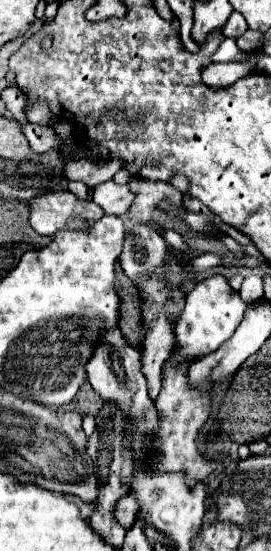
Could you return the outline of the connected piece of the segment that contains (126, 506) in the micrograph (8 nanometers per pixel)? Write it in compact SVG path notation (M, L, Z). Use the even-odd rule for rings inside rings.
M125 496L115 510L115 518L121 522L121 526L125 526L129 530L129 526L133 526L133 520L137 518L137 500Z

